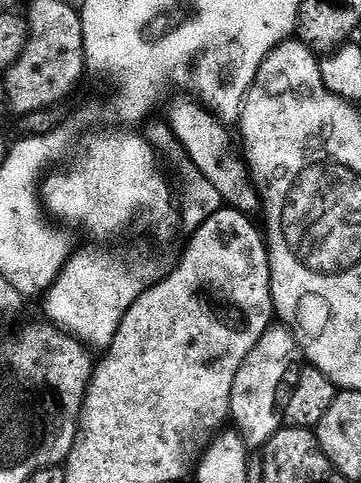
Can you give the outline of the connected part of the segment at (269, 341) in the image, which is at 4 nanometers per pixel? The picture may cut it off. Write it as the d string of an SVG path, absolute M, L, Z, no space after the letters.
M272 326L261 335L255 347L245 356L235 375L229 398L230 414L234 419L236 417L241 425L239 429L242 439L245 440L245 444L250 450L260 450L274 433L280 430L279 389L289 371L293 357L295 353L298 354L298 351L299 341L292 328Z

